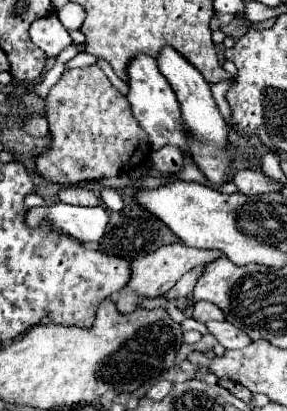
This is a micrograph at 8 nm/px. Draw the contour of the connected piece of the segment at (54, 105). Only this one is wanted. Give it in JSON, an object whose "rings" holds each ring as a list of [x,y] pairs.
{"rings":[[[93,65],[93,67],[87,67],[87,69],[65,69],[61,79],[51,87],[49,95],[47,95],[47,121],[49,121],[49,129],[51,129],[51,149],[37,157],[37,173],[53,183],[61,183],[61,185],[77,185],[77,183],[83,183],[83,181],[97,181],[97,179],[103,179],[103,177],[113,177],[113,175],[119,175],[119,173],[125,173],[129,171],[131,167],[137,169],[143,165],[143,161],[149,157],[149,141],[147,141],[147,135],[139,129],[135,117],[131,115],[131,109],[129,109],[129,101],[125,101],[125,97],[111,85],[111,81],[105,77],[105,73]]]}

